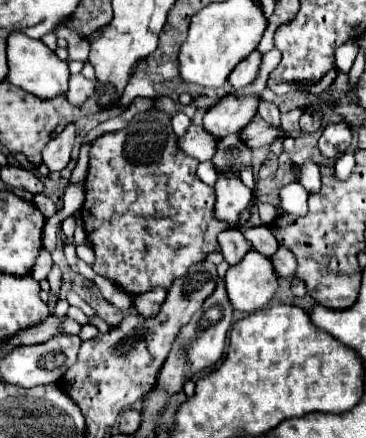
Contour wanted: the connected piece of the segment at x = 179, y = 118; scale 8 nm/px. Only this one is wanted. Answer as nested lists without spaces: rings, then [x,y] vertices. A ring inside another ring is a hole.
[[[175,112],[173,118],[171,118],[171,124],[173,124],[175,134],[179,136],[179,134],[183,134],[183,130],[187,130],[187,126],[189,126],[189,118],[187,118],[183,112]]]

